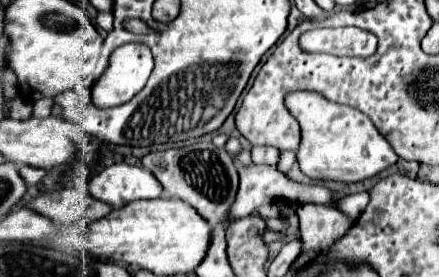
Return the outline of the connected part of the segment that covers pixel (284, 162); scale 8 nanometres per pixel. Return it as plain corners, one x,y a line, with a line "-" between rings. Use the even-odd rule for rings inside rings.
281,151
281,161
279,161
277,169
281,169
281,173
283,173
283,175
287,175
287,173
289,173
289,169
293,167
293,163
297,163
295,153
293,153
293,151

